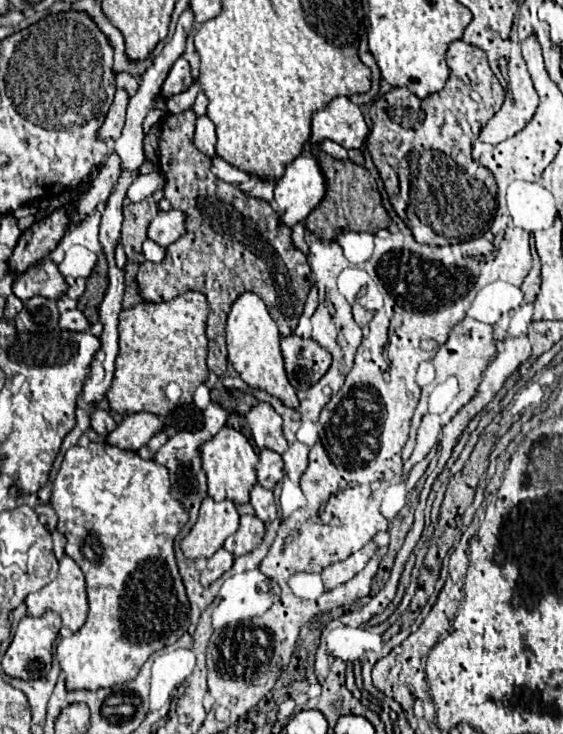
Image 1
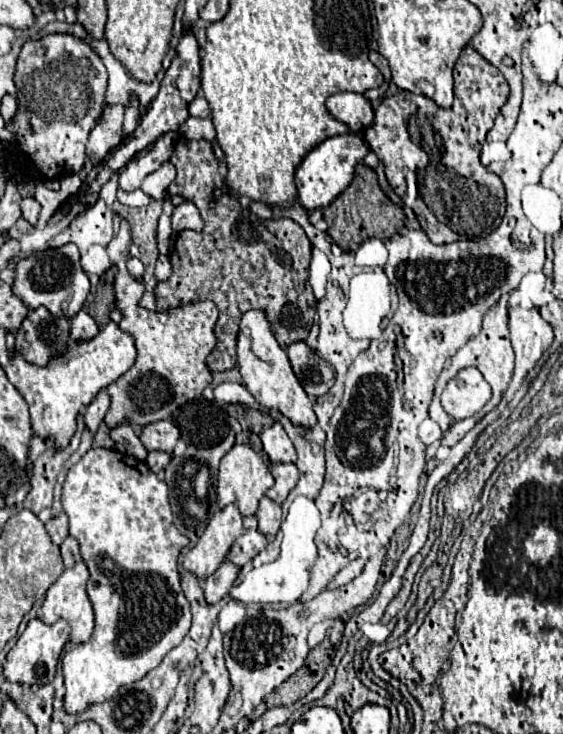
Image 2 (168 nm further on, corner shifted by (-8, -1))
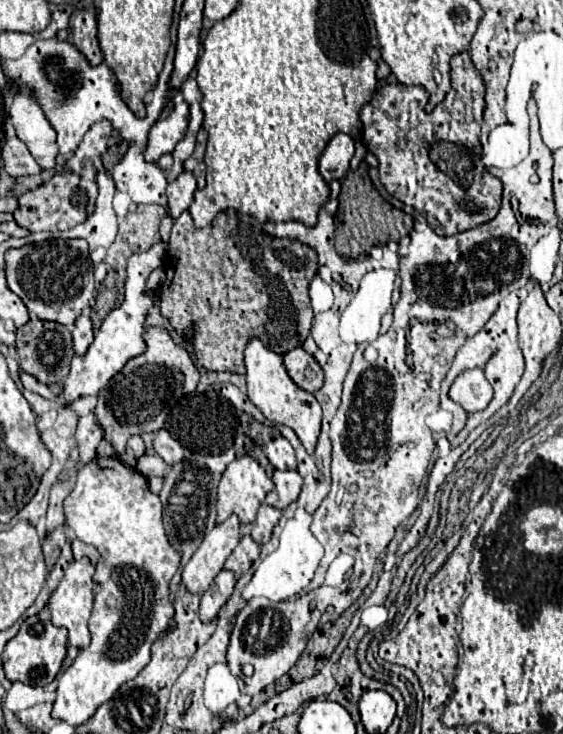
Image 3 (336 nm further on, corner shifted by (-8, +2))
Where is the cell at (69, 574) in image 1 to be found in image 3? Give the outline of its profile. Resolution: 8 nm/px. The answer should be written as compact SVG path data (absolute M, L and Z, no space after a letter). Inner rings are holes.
M87 557L75 561L65 571L65 577L61 579L59 587L49 597L49 613L51 613L53 625L67 627L69 643L79 647L79 649L87 647L87 643L91 641L91 635L89 635L89 629L87 629L87 621L89 621L89 615L91 615L91 607L93 607L93 591L95 591L93 573L95 573L95 567L91 565L91 561Z

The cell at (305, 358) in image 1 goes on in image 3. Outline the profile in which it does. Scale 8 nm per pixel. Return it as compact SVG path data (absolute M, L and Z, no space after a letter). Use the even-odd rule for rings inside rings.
M295 347L289 353L285 353L283 355L283 365L285 365L289 377L293 379L293 383L299 385L301 389L305 389L309 393L315 393L315 391L321 389L323 369L315 361L315 357L309 355L305 349Z

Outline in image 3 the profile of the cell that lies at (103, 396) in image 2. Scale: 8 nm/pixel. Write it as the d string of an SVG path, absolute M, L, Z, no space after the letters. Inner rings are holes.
M89 413L89 415L85 415L85 417L79 419L75 439L77 439L77 449L79 449L79 461L77 461L77 465L83 467L85 463L89 463L95 457L95 449L97 449L99 441L103 439L103 431L97 425L93 413Z

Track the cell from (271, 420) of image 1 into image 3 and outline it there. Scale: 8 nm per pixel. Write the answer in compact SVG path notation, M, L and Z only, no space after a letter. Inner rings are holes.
M277 437L271 439L265 447L263 447L269 463L275 469L287 471L287 469L297 469L297 459L295 459L295 451L291 447L291 443L285 437Z

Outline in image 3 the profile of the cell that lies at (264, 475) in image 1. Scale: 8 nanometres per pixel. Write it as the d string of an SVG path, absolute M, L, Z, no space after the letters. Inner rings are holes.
M275 471L273 483L275 489L267 495L265 503L275 509L285 509L289 503L293 503L303 487L303 479L297 471Z

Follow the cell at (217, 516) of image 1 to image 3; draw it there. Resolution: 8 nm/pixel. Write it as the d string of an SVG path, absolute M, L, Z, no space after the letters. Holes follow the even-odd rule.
M237 515L227 517L223 523L215 525L205 537L201 547L195 551L191 561L183 569L183 585L193 595L203 595L213 579L223 569L223 563L237 547L239 535L239 519Z

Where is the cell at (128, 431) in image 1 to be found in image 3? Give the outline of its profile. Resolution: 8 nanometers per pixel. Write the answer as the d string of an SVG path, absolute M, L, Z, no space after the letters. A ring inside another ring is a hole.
M165 429L157 431L155 441L153 441L153 447L155 447L157 455L159 455L167 465L175 465L175 463L179 463L179 461L185 459L183 447L179 445L179 441L175 441Z

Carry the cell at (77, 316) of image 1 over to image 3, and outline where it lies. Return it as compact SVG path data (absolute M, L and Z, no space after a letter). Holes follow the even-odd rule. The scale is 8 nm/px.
M81 315L75 321L71 335L73 335L73 343L75 343L75 353L77 355L85 355L89 345L93 343L93 323L91 323L91 319Z

